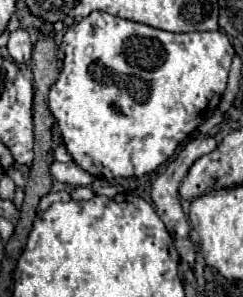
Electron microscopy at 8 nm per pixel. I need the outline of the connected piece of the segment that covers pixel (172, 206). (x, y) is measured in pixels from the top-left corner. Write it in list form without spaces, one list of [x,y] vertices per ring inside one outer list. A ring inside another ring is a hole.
[[[209,137],[205,141],[193,139],[191,143],[187,143],[183,147],[179,157],[167,167],[167,171],[163,175],[157,177],[157,181],[151,187],[151,199],[157,209],[157,215],[161,217],[161,221],[165,223],[167,231],[173,237],[187,237],[187,233],[189,233],[189,223],[187,223],[187,217],[185,217],[185,213],[181,209],[181,201],[179,201],[181,181],[185,179],[189,167],[201,155],[211,153],[215,147],[217,147],[217,143],[213,137]]]

